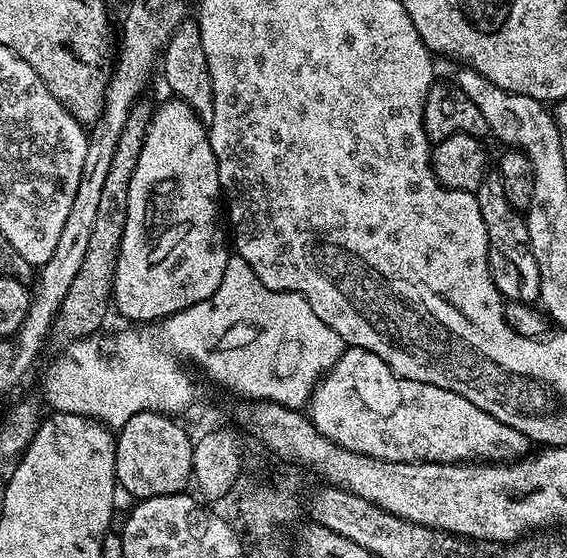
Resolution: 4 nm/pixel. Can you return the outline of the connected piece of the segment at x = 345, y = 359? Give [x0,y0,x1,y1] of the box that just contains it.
[306,346,530,462]

